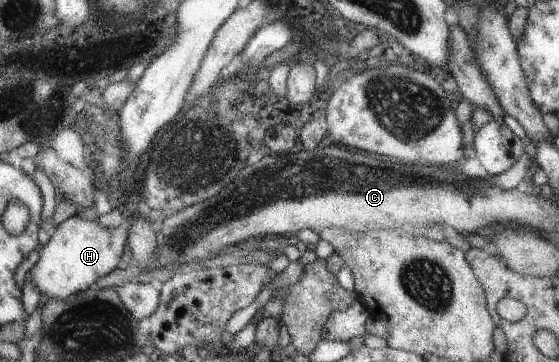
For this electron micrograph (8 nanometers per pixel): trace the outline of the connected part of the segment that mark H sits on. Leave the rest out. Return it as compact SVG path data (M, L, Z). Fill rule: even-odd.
M78 215L55 227L49 243L40 251L37 263L27 272L26 279L40 294L55 300L63 300L75 293L85 292L100 278L110 274L119 265L131 228L131 219L119 227L102 227L95 221L87 221Z

